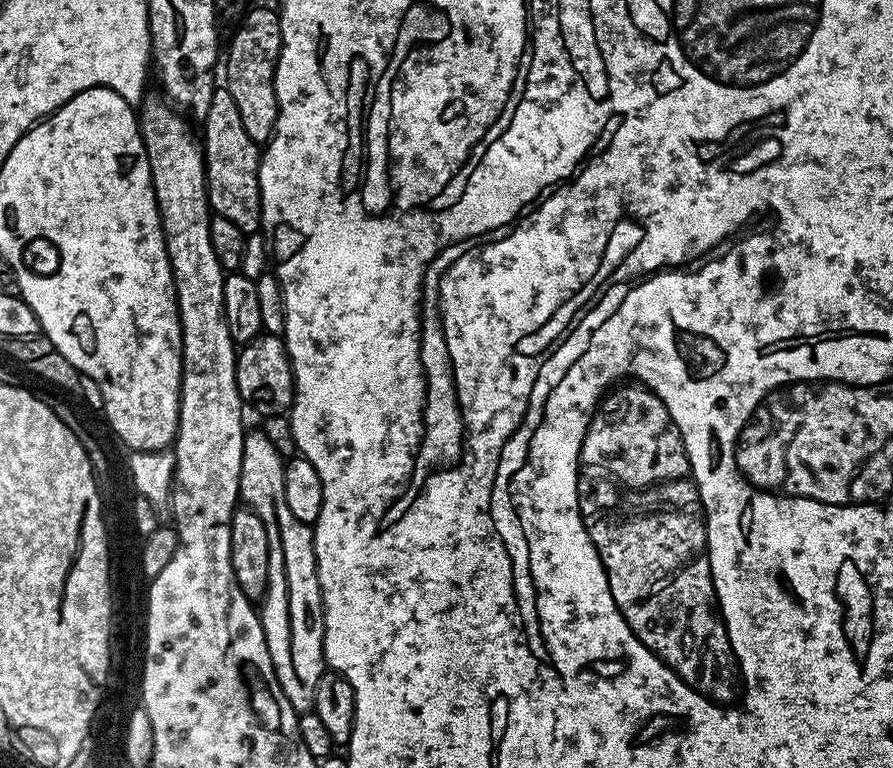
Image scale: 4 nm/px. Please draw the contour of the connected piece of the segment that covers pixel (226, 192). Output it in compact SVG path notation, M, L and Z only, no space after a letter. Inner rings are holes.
M220 86L210 98L210 110L202 117L204 169L208 179L208 206L215 215L230 218L246 234L256 234L260 226L260 157L261 145L246 134L242 114L227 87Z

